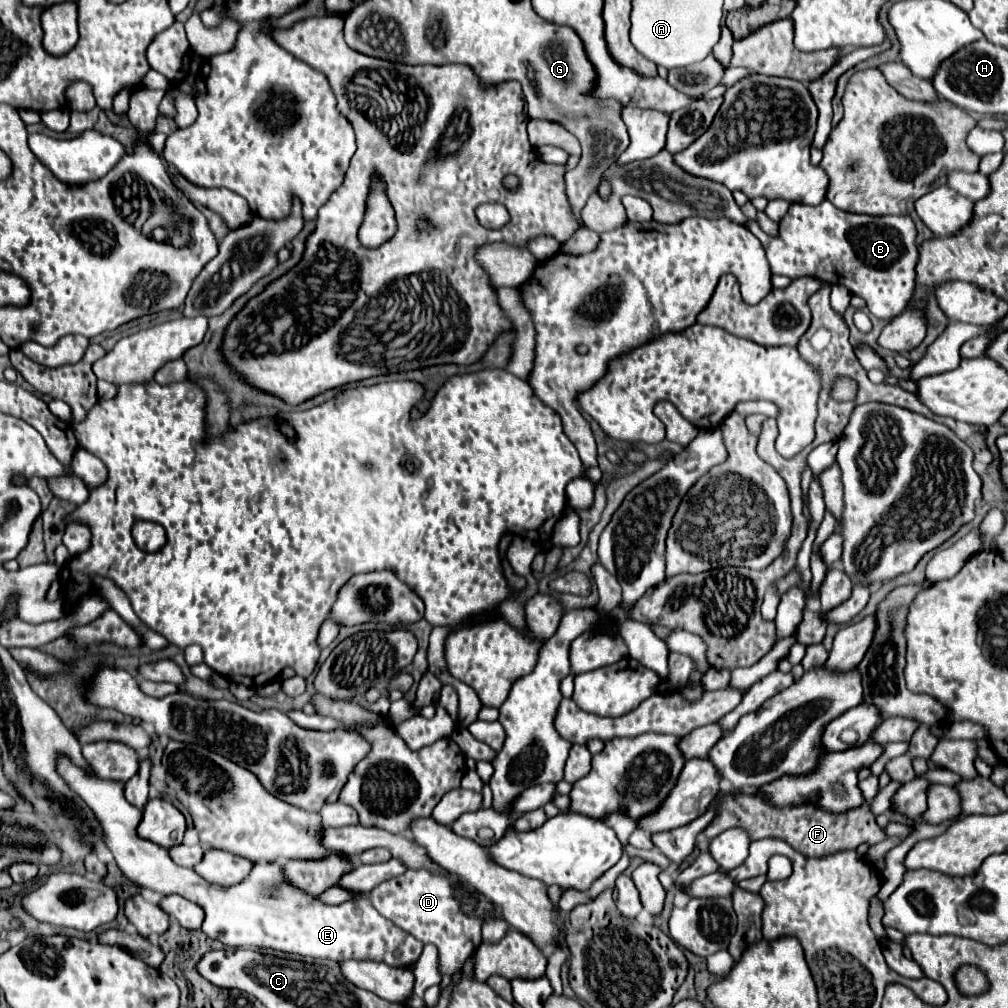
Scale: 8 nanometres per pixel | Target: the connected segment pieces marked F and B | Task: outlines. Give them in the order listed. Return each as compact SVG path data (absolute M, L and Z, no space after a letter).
M737 794L737 796L725 796L721 802L721 808L717 810L715 820L703 830L709 840L719 836L721 832L729 828L745 828L749 832L751 840L761 838L779 838L785 840L793 850L805 854L805 856L831 856L833 852L843 850L855 850L861 844L875 846L887 838L887 834L877 826L875 816L871 814L869 806L863 804L855 810L849 810L845 814L829 814L823 812L811 804L803 806L789 806L789 808L773 808L763 802L761 796L751 794Z
M829 200L817 206L791 204L779 222L779 234L765 234L755 220L745 224L763 244L773 274L789 278L811 276L829 284L843 284L867 302L877 318L901 314L915 288L915 224L909 216L865 216L835 208Z

